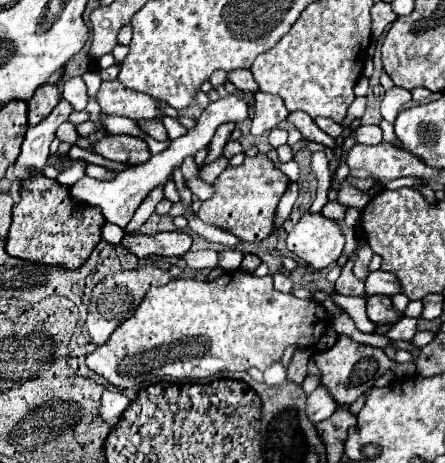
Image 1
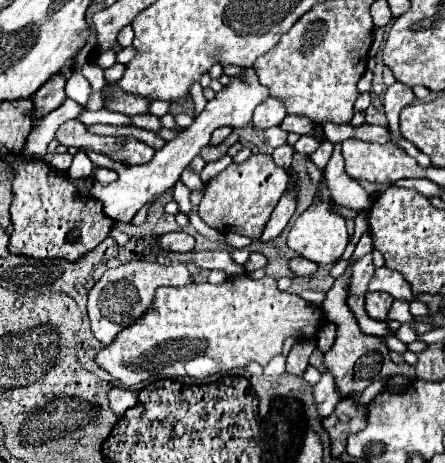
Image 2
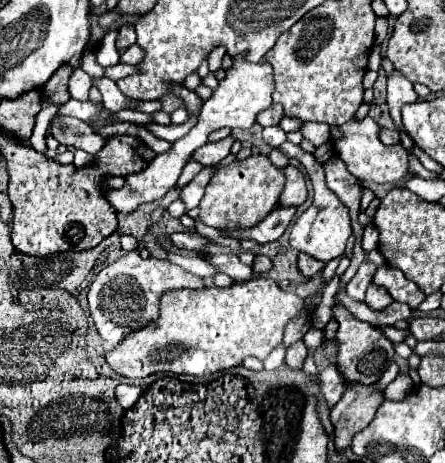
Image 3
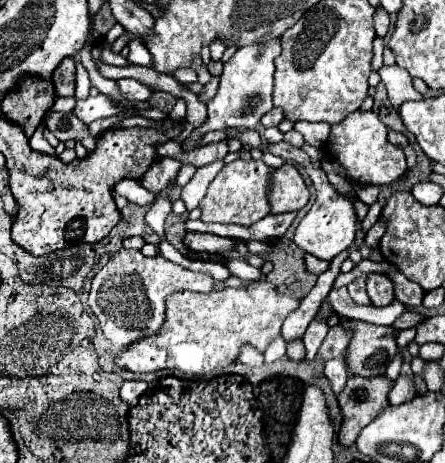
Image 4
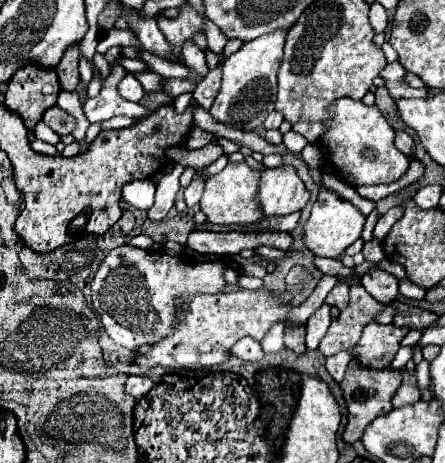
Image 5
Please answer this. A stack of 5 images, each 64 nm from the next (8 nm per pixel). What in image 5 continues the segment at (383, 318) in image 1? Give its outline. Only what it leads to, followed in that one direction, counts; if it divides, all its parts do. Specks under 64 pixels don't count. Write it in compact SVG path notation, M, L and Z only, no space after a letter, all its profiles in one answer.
M372 266L364 276L362 276L362 286L382 304L392 302L398 296L398 280L384 272L378 266Z

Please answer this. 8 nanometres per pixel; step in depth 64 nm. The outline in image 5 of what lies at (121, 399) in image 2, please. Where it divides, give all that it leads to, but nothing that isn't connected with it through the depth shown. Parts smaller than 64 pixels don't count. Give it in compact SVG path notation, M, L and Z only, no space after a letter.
M128 376L126 380L126 392L134 398L146 396L154 388L154 380L150 376Z

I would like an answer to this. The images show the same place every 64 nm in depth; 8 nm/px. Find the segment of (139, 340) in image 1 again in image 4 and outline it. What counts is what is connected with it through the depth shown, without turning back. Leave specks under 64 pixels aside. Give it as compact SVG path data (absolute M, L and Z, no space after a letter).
M254 282L248 288L218 288L212 290L208 294L200 294L200 292L176 292L172 296L168 296L166 300L166 322L162 326L162 330L156 336L138 340L134 344L130 344L118 358L116 364L124 366L132 372L152 372L152 370L160 370L160 368L176 368L180 372L186 374L210 374L216 368L228 366L230 362L234 362L238 358L240 346L242 344L252 344L256 346L260 352L264 352L264 348L270 344L270 340L274 336L278 336L280 326L284 322L284 318L298 308L298 300L286 294L278 294L278 290L270 284L270 282Z

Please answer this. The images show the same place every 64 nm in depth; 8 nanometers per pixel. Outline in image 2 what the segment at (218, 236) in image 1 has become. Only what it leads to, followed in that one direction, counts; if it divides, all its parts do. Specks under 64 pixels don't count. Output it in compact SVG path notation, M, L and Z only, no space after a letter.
M228 232L228 234L226 234L226 242L228 242L228 246L234 246L234 248L246 248L246 246L252 244L252 238L246 238L246 236L242 236L242 234L232 234L232 232Z

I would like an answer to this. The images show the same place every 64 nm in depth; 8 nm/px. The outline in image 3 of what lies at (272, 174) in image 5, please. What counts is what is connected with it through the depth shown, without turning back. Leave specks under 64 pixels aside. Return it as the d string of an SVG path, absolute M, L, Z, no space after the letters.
M290 164L286 168L282 168L282 172L286 176L286 184L284 184L282 194L278 198L278 206L280 208L290 208L290 206L298 208L298 206L302 206L306 202L306 196L308 196L302 172L298 168L290 166Z

